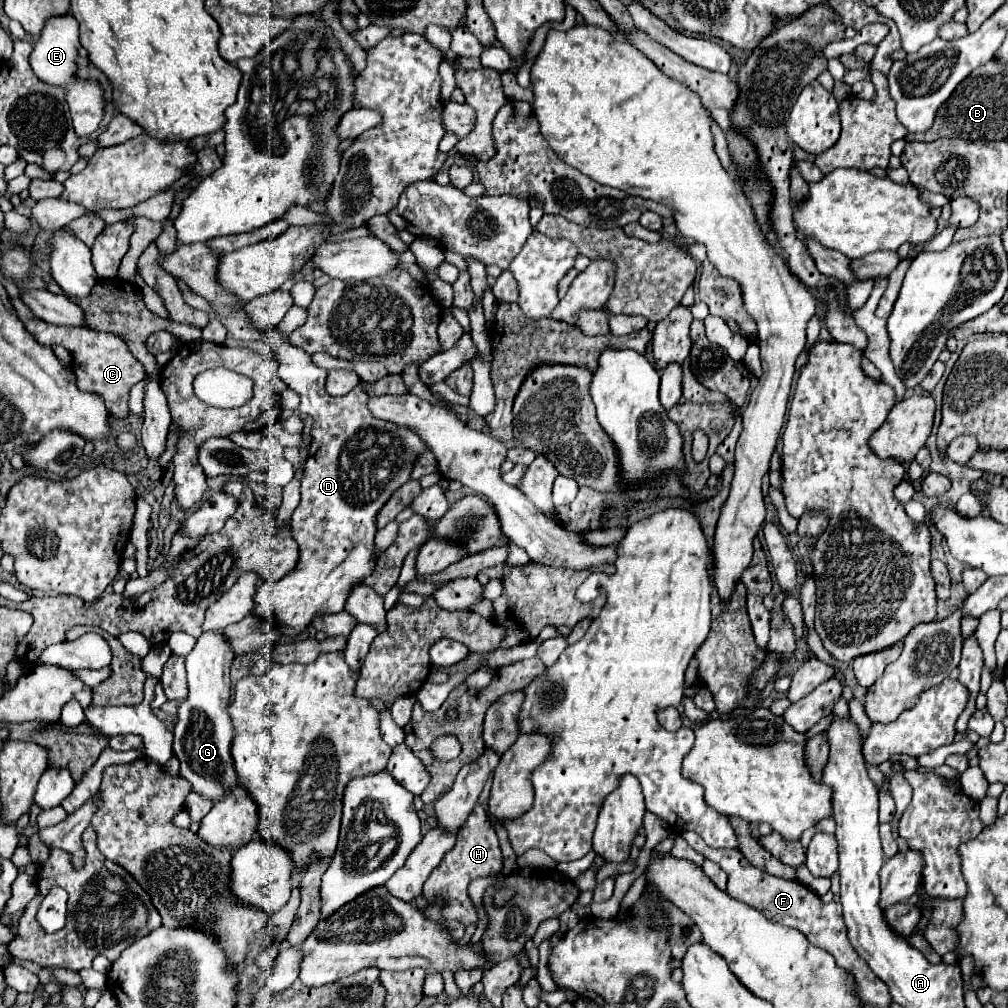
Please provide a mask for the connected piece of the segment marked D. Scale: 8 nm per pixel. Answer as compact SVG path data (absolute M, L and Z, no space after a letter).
M177 242L175 254L169 258L161 256L161 266L175 278L185 280L195 294L203 296L219 312L219 322L235 340L259 340L275 352L281 364L277 376L301 396L299 410L313 418L313 442L301 480L301 502L291 518L293 536L301 552L299 562L285 578L271 584L267 596L261 596L257 588L253 608L263 624L277 622L283 636L297 636L311 624L315 614L341 612L351 590L373 574L377 564L377 514L393 492L411 478L413 464L429 448L415 430L375 418L367 410L367 394L359 386L345 396L329 396L325 390L327 370L313 366L311 356L293 346L277 328L257 330L245 312L245 304L239 306L235 294L223 290L219 284L219 262L221 256L207 244L183 246Z

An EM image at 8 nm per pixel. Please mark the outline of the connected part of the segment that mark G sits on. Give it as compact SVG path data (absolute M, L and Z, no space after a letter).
M203 632L193 650L187 654L187 682L189 696L179 706L179 720L175 724L173 752L181 762L181 776L187 778L195 792L211 798L213 802L237 784L237 774L231 762L229 746L233 738L231 718L227 714L229 704L229 666L233 662L233 650L223 632Z

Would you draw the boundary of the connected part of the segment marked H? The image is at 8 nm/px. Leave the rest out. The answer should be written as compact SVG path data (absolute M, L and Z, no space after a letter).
M477 804L475 810L469 814L467 822L461 826L461 830L457 834L455 848L445 854L441 864L427 878L427 882L423 886L423 894L427 894L427 898L431 902L441 902L441 914L447 920L459 920L463 926L473 926L473 924L477 926L479 916L477 916L475 904L471 902L471 898L467 894L467 886L475 878L501 872L501 860L503 858L501 858L497 834L489 826L489 820L487 820L487 814L483 812L483 806Z

